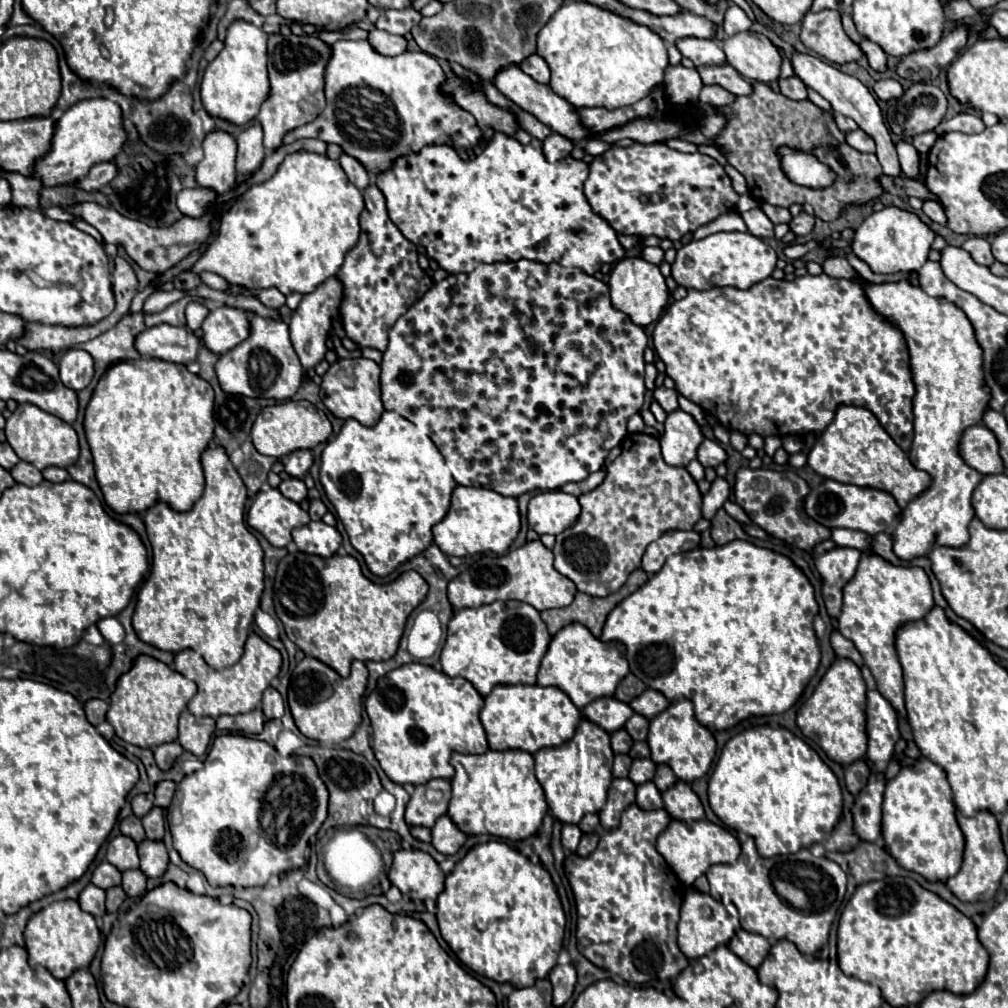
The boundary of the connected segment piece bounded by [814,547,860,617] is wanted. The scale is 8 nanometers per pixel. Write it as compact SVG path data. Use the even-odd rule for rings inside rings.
M836 547L820 557L814 565L822 577L822 597L830 617L838 617L842 609L842 589L854 577L860 561L860 551Z

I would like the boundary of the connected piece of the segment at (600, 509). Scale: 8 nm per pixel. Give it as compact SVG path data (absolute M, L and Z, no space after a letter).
M632 433L622 441L622 453L606 467L606 479L594 491L580 495L582 513L564 533L556 535L554 569L568 577L580 593L608 597L640 567L644 549L666 531L688 531L702 517L702 493L684 467L664 463L660 443L652 435Z

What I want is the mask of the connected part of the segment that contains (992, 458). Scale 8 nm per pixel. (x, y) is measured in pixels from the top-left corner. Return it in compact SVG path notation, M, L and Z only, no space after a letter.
M972 425L962 433L958 453L966 465L980 471L982 475L1004 471L996 437L992 437L992 431L984 429L984 425Z

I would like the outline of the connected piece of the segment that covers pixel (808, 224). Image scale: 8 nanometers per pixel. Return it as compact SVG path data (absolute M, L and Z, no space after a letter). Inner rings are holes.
M802 211L800 215L792 217L792 221L788 223L788 227L790 227L790 231L792 231L796 237L804 237L804 235L808 235L808 233L812 231L812 227L814 227L814 217Z

